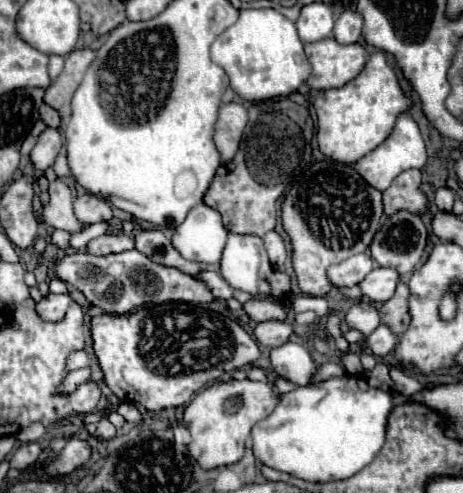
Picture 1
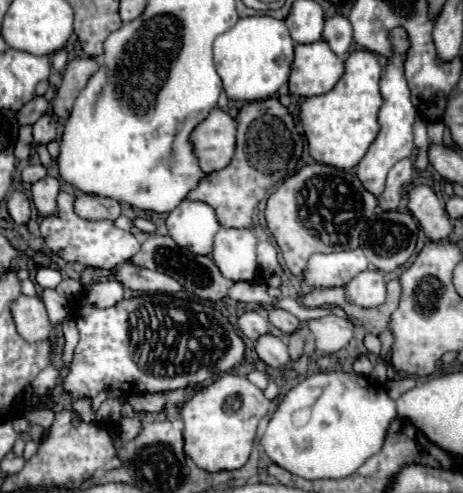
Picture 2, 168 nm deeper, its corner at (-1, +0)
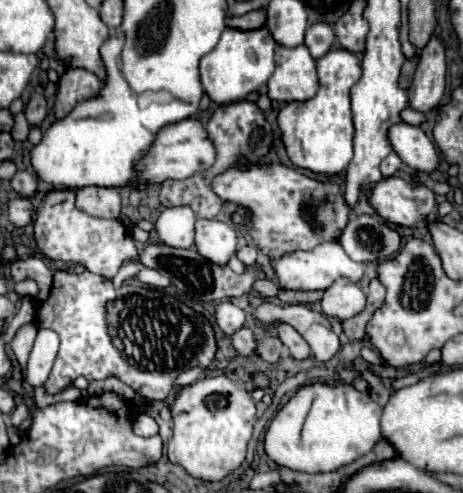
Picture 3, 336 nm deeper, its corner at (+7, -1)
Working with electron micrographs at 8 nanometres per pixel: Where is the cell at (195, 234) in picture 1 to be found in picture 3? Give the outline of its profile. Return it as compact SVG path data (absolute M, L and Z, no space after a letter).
M188 206L166 208L156 220L156 232L160 242L172 248L192 248L194 246L194 224L196 214Z

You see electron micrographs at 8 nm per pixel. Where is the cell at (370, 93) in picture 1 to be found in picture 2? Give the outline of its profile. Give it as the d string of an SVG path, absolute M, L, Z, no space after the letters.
M352 51L344 61L344 73L332 91L310 97L300 107L300 123L308 141L308 153L316 163L324 163L336 169L350 171L368 151L380 125L376 123L376 111L380 109L380 75L382 67L378 57L370 51Z

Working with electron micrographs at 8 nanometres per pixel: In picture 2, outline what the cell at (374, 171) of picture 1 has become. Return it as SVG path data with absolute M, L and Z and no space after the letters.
M396 27L396 29L388 31L388 39L392 43L392 57L388 59L386 69L380 79L380 95L382 95L382 107L378 111L380 131L356 167L356 175L358 175L360 183L364 185L366 191L370 191L376 197L380 197L380 193L384 191L386 173L390 171L390 167L394 167L400 159L410 157L414 153L412 123L416 117L416 107L410 101L410 89L408 89L406 77L404 77L404 61L406 61L406 53L408 53L408 33L404 27Z

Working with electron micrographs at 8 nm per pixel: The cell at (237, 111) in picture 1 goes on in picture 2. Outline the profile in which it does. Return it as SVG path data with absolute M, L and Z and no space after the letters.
M212 109L190 133L190 143L204 173L224 169L236 149L236 119L220 109Z

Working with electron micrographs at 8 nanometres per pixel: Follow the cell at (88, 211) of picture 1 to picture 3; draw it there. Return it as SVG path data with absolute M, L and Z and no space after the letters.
M82 188L76 192L76 208L96 218L118 218L120 196L114 188Z

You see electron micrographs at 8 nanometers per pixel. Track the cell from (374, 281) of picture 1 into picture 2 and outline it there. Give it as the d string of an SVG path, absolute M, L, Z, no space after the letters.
M368 269L356 275L346 287L346 299L358 307L378 307L386 299L386 281L380 271Z

